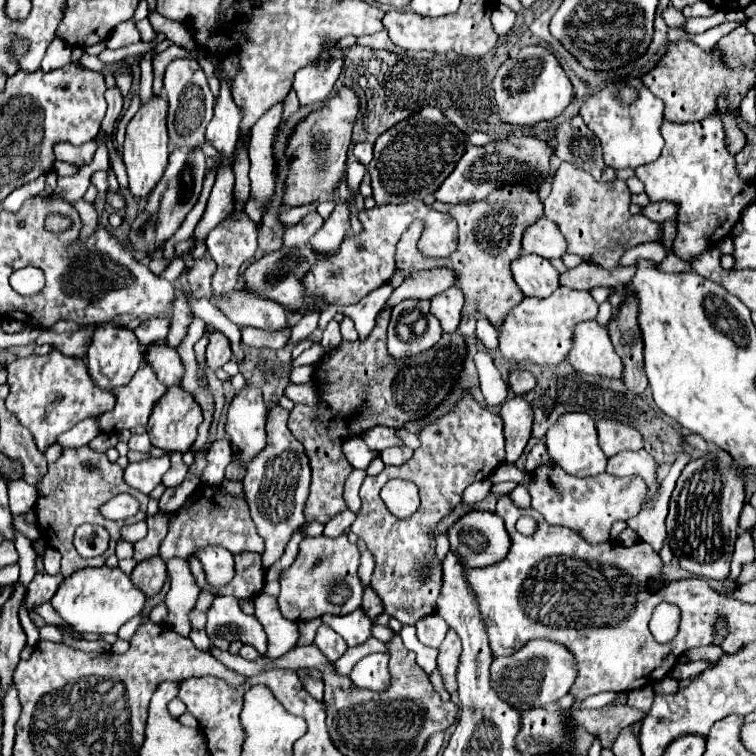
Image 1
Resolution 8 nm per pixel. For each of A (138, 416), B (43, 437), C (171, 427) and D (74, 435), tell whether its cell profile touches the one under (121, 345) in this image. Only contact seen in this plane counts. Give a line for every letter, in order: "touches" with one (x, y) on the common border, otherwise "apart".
A: touches (130, 378)
B: touches (93, 381)
C: apart
D: apart

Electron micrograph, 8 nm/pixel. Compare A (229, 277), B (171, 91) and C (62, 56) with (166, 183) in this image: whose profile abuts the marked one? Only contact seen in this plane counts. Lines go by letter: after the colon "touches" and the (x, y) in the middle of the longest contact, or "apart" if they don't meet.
A: apart
B: touches (185, 147)
C: apart

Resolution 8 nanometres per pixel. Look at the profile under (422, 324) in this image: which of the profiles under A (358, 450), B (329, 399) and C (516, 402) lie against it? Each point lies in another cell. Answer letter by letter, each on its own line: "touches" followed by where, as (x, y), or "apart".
A: apart
B: touches (409, 355)
C: apart

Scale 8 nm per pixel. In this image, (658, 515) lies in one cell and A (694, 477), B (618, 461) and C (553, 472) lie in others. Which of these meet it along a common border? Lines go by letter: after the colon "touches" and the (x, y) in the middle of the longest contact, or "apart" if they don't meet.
A: touches (671, 496)
B: touches (654, 494)
C: touches (637, 513)

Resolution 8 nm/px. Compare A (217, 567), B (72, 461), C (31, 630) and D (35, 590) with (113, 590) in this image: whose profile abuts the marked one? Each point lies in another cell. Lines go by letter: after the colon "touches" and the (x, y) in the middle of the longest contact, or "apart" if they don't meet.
A: apart
B: touches (84, 568)
C: apart
D: touches (56, 589)

